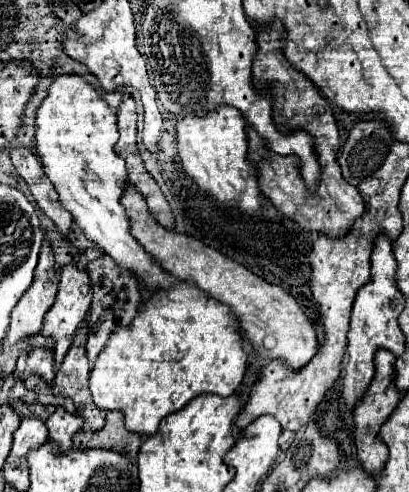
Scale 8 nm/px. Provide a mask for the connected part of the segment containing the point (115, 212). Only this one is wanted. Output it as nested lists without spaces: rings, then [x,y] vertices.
[[[60,75],[36,113],[36,151],[46,177],[60,195],[60,205],[70,211],[88,241],[102,247],[106,255],[134,273],[150,291],[172,289],[176,279],[130,233],[130,217],[120,203],[128,185],[126,163],[114,153],[116,141],[116,113],[100,99],[98,91],[78,75]]]

